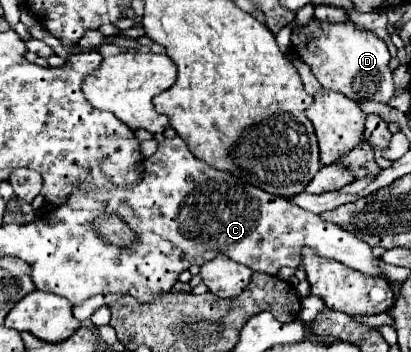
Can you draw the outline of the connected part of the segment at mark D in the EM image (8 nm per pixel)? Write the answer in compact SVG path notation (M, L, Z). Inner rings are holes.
M312 18L308 24L292 32L292 48L310 66L318 82L326 90L336 90L354 100L374 100L386 104L394 96L392 72L388 68L390 52L386 44L370 30L346 22L320 22Z

